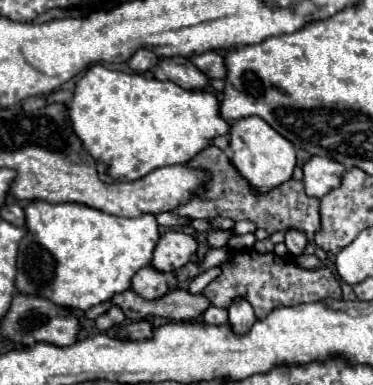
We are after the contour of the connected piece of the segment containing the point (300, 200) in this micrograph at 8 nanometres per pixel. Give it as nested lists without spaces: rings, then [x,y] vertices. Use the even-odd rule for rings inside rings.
[[[208,146],[196,158],[192,158],[188,164],[208,168],[212,172],[212,178],[210,178],[204,194],[194,196],[188,204],[176,208],[174,214],[190,216],[190,218],[206,218],[206,220],[212,220],[216,216],[224,216],[234,222],[250,220],[258,228],[266,230],[268,234],[274,234],[274,230],[288,230],[288,228],[296,228],[306,234],[316,234],[320,230],[320,200],[306,196],[304,182],[288,180],[288,182],[272,188],[266,194],[254,192],[246,184],[246,180],[238,174],[238,170],[232,166],[228,156],[216,146]]]

